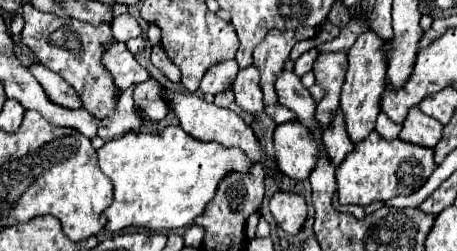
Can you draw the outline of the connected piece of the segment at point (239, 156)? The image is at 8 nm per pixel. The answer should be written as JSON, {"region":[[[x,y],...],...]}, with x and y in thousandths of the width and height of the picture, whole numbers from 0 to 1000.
{"region":[[[363,502],[350,534],[280,526],[263,550],[236,558],[214,598],[214,661],[249,725],[249,805],[228,845],[236,869],[228,916],[254,932],[280,900],[333,916],[385,916],[420,900],[425,869],[438,861],[451,813],[468,789],[481,717],[508,685],[547,685],[556,645],[525,590],[495,590],[473,566],[438,566],[407,534],[394,502]]]}

